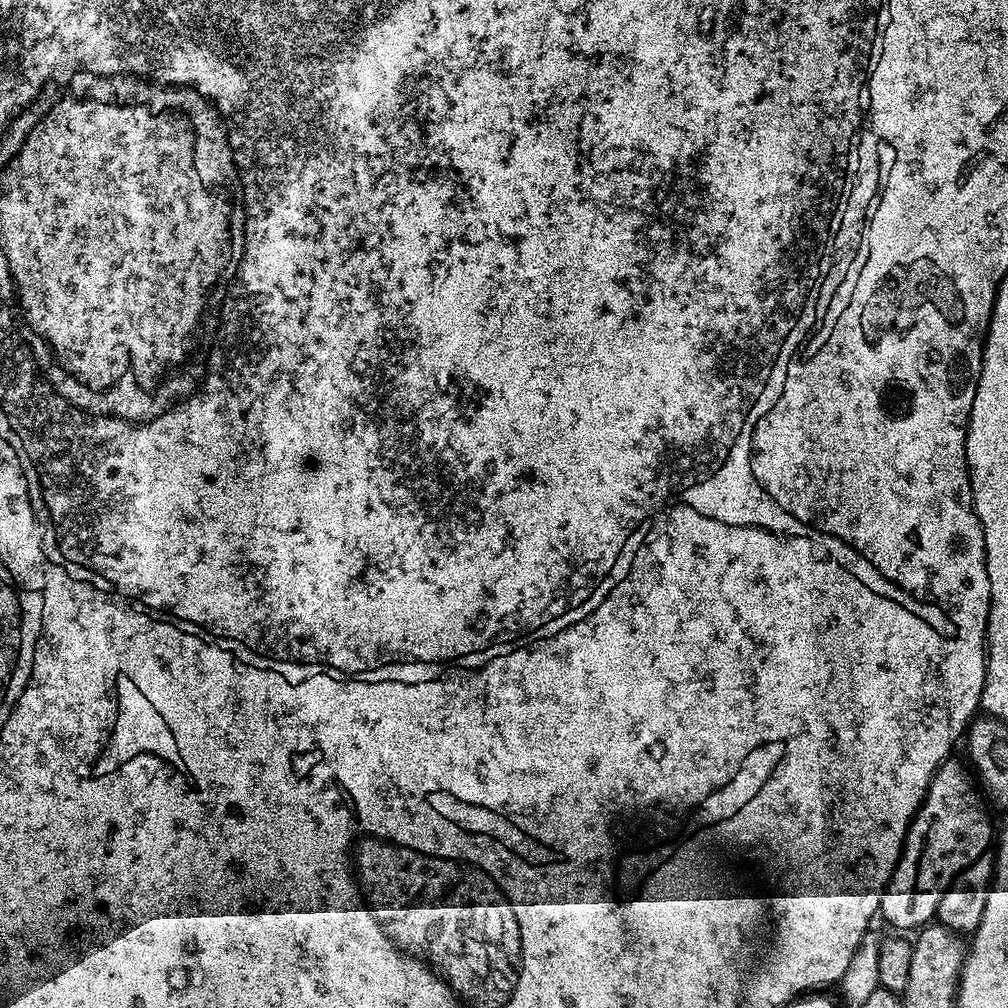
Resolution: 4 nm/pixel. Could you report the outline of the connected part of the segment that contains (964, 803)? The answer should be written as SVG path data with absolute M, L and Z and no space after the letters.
M949 758L938 766L938 770L932 776L924 801L920 804L920 809L916 811L912 825L908 827L904 848L900 851L900 857L892 871L892 877L888 879L888 885L880 894L879 915L882 920L884 916L886 923L896 927L893 929L919 930L925 927L935 917L938 902L959 872L966 870L966 866L973 864L979 856L985 855L993 843L994 824L992 828L992 820L988 817L989 805L982 795L981 785L978 783L973 769L967 763L964 764L959 764L956 758Z

